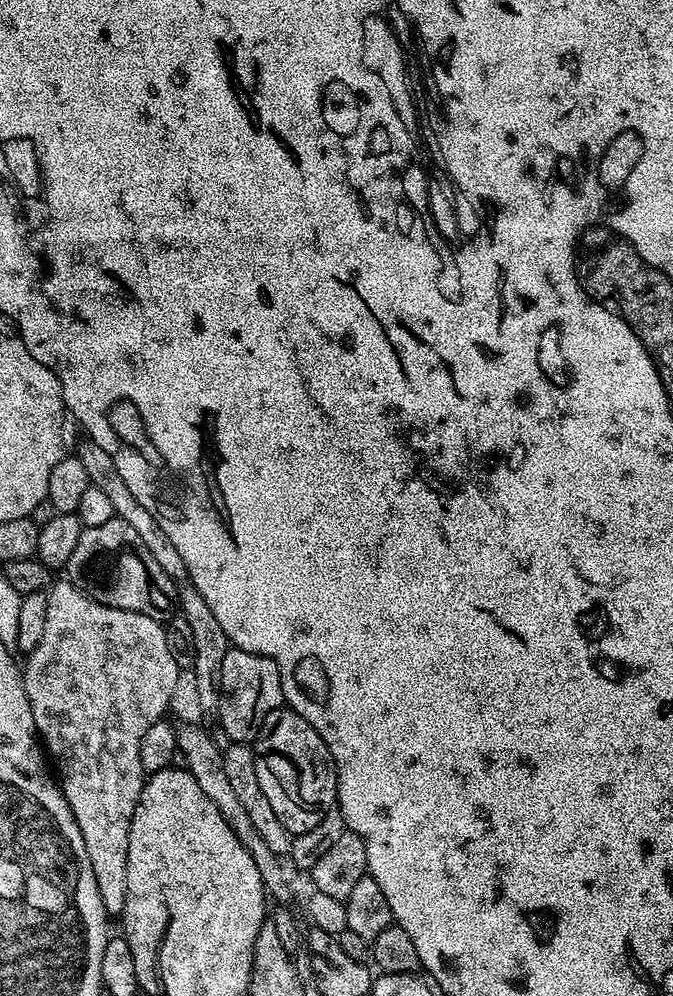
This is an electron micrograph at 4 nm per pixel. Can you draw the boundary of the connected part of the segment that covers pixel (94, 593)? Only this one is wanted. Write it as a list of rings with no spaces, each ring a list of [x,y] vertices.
[[[119,518],[102,526],[85,528],[66,569],[67,583],[82,589],[90,598],[118,610],[146,614],[167,622],[177,615],[180,588],[177,581],[158,566],[154,554],[146,550],[146,542],[130,527],[130,522]]]

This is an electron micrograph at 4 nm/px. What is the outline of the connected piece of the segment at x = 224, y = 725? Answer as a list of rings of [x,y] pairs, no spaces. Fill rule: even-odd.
[[[235,646],[229,647],[226,658],[222,658],[220,675],[220,728],[237,744],[255,741],[262,722],[270,710],[284,704],[284,691],[280,681],[280,667],[270,658],[247,652]]]

